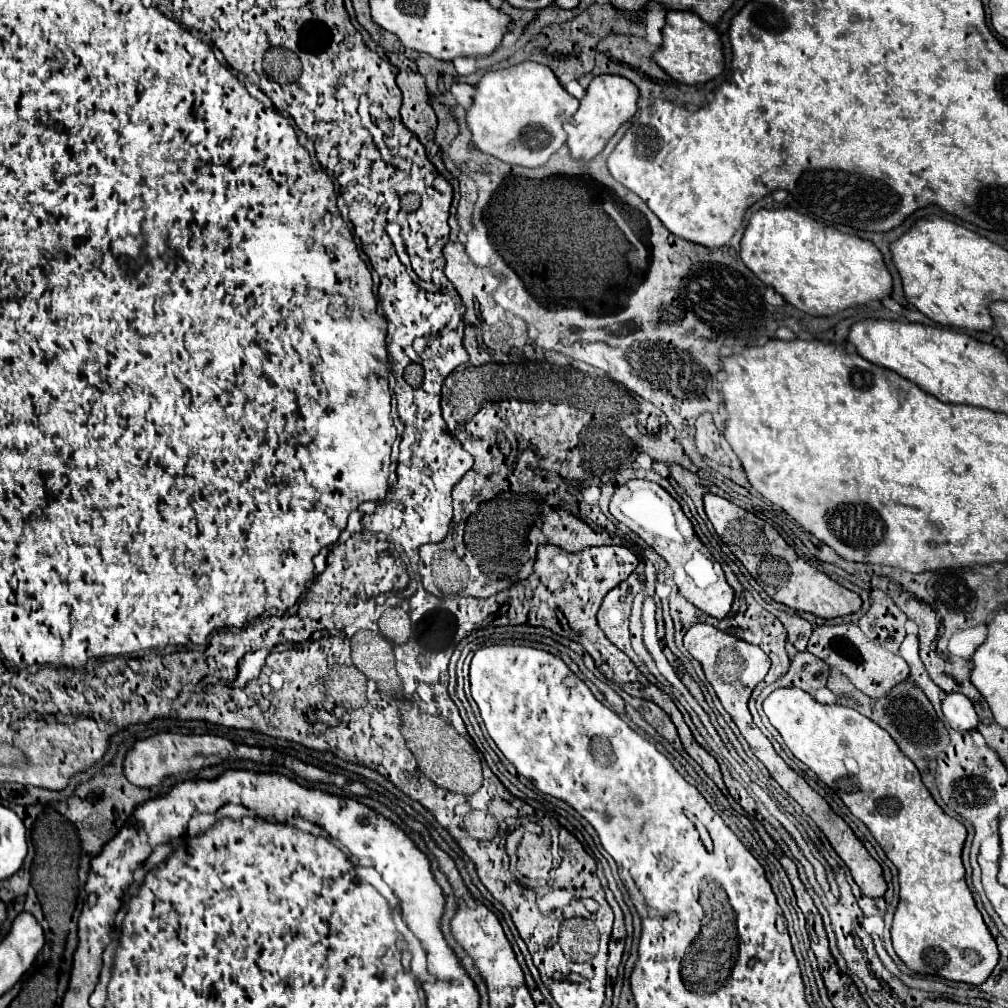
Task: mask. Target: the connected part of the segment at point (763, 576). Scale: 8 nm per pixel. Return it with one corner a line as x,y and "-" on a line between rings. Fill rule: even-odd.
704,494
704,510
708,520
712,522
720,540
732,550
732,554
746,566
752,578
760,584
760,588
776,602
792,608
804,610
820,618
838,618
860,610
862,600
856,592
834,582
824,572
816,570
808,562
800,560
800,556
786,544
786,540
764,520
754,516
752,512
716,496

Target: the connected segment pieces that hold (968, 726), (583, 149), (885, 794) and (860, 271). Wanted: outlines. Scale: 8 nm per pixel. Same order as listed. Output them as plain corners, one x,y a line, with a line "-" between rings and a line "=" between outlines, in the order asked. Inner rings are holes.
946,694
942,700
946,722
960,732
970,732
978,726
978,716
972,702
964,694
=
602,74
592,78
586,96
580,100
578,112
572,116
574,120
564,124
564,132
568,134
566,146
570,148
570,156
574,160
592,160
614,136
614,132
636,114
636,98
638,88
622,76
=
778,688
764,700
770,724
780,732
790,752
804,762
828,788
832,788
848,810
866,824
888,860
898,868
900,902
892,922
892,944
898,958
918,974
942,976
954,982
982,984
998,964
998,948
978,912
970,888
964,880
962,846
966,828
946,816
920,780
918,768
902,754
898,744
872,720
840,704
820,704
798,688
=
788,206
770,210
760,208
750,216
740,242
740,258
746,268
750,268
766,286
772,286
786,302
812,316
830,316
850,306
862,306
870,300
880,300
892,292
892,276
884,266
882,254
872,242
824,226

